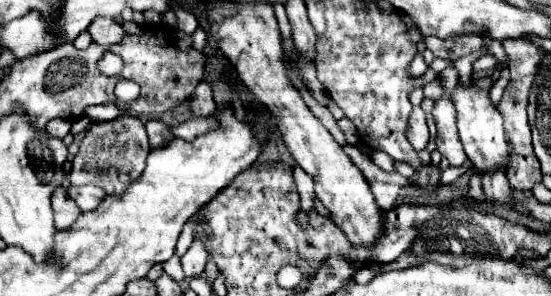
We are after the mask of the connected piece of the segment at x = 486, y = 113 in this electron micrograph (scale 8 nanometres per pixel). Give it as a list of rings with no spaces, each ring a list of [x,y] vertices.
[[[485,77],[481,81],[471,83],[467,89],[455,89],[453,93],[453,103],[457,109],[457,127],[459,127],[459,137],[463,143],[463,149],[473,163],[473,167],[479,173],[497,173],[497,171],[507,171],[511,157],[509,157],[509,143],[503,135],[503,117],[499,111],[493,107],[489,101],[489,87],[491,79]]]

